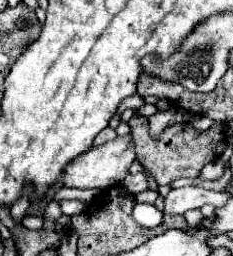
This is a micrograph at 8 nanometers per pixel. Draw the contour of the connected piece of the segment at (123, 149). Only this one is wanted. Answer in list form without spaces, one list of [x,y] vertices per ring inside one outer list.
[[[131,133],[125,137],[115,137],[113,141],[101,147],[91,147],[73,159],[63,171],[63,185],[79,189],[113,187],[127,177],[133,161],[135,147]]]

